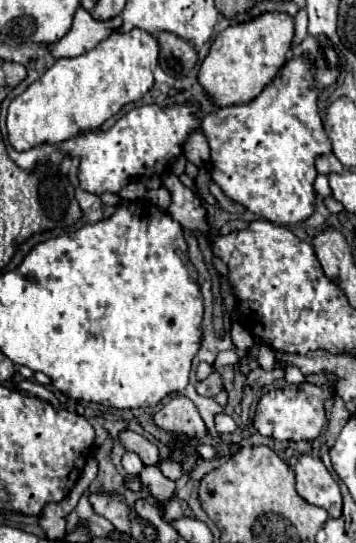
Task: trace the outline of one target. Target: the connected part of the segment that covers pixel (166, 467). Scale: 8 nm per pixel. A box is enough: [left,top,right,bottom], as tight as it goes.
[158,460,182,480]

